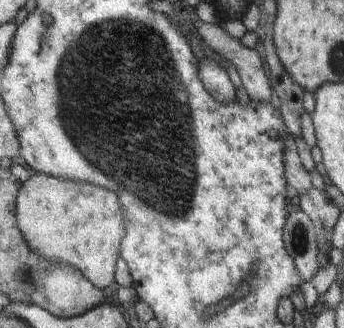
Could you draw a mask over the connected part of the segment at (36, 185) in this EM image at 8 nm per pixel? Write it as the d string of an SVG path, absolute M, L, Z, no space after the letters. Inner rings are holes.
M33 171L17 196L17 223L30 248L50 261L74 265L97 289L112 283L114 261L125 237L125 218L116 195L82 181L56 179Z

